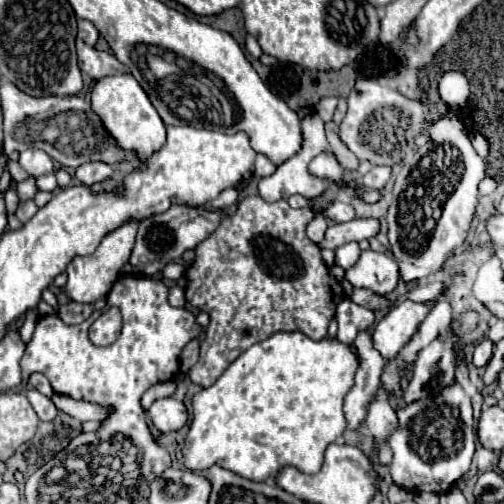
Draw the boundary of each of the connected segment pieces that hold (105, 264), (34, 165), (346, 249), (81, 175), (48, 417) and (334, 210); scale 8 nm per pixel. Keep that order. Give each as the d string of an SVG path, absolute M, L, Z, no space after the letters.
M129 221L123 227L109 233L91 255L75 257L67 269L67 285L63 287L63 293L77 303L95 303L97 299L105 297L113 287L113 283L117 281L117 277L121 275L125 263L129 263L129 255L135 245L135 235L137 235L137 221Z
M25 149L19 157L19 165L31 175L31 177L39 177L39 175L47 175L53 173L53 159L41 151L41 149Z
M345 243L335 251L335 263L347 271L357 263L359 255L361 255L361 249L357 243Z
M89 163L89 165L81 165L75 171L77 181L81 181L83 185L93 185L93 183L101 183L105 179L109 179L113 175L113 165L105 165L105 163Z
M29 389L27 391L27 399L33 405L33 409L35 409L35 413L39 415L41 421L53 421L53 417L57 415L57 407L49 397L39 393L37 389Z
M333 201L325 211L323 217L331 219L333 223L343 223L343 221L351 221L355 219L355 209L351 203L343 203L343 201Z

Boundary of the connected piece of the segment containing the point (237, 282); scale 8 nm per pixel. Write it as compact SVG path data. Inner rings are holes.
M259 195L243 197L235 213L225 215L221 225L195 247L195 259L185 269L185 297L187 303L209 315L209 327L205 329L199 361L187 371L193 383L201 387L213 385L243 351L269 339L273 333L301 331L313 341L327 337L327 327L335 317L337 305L345 299L345 291L325 265L321 249L305 235L305 229L313 217L315 213L311 207L293 209L287 201L267 203Z

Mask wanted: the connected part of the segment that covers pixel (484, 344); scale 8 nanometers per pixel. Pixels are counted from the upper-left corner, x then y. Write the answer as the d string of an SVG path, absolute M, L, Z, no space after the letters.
M485 339L485 341L481 341L477 347L475 347L475 353L473 353L473 365L475 367L485 367L487 365L487 361L491 359L491 343Z

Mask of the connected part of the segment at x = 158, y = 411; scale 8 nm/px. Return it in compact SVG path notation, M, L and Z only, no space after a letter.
M165 397L165 399L157 399L151 407L149 407L149 417L151 423L167 433L167 431L177 431L187 423L187 409L181 401L173 399L173 397Z

